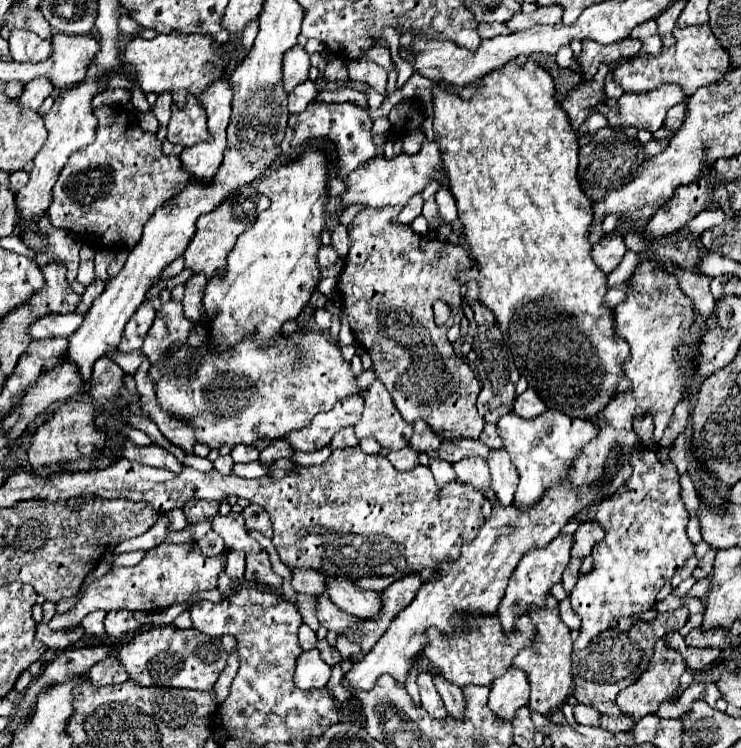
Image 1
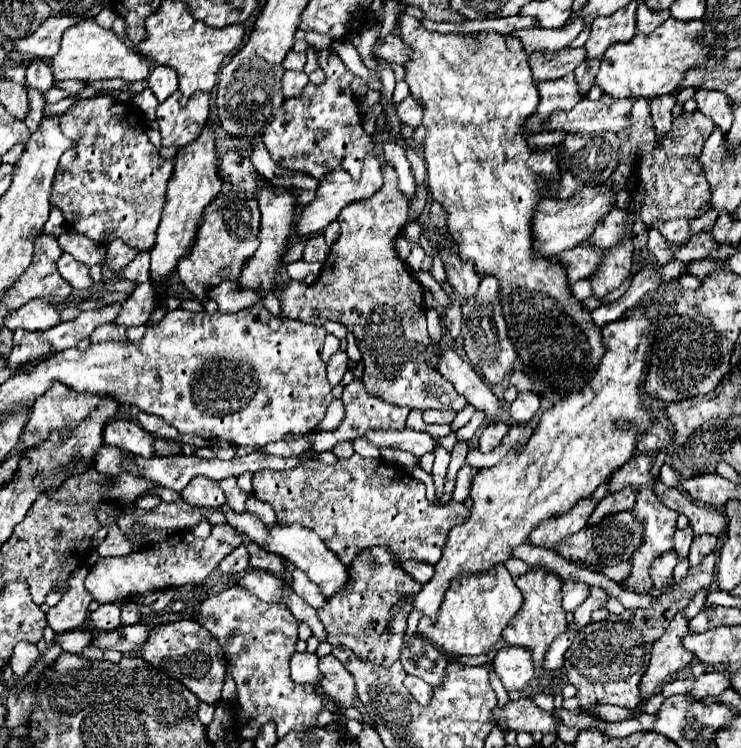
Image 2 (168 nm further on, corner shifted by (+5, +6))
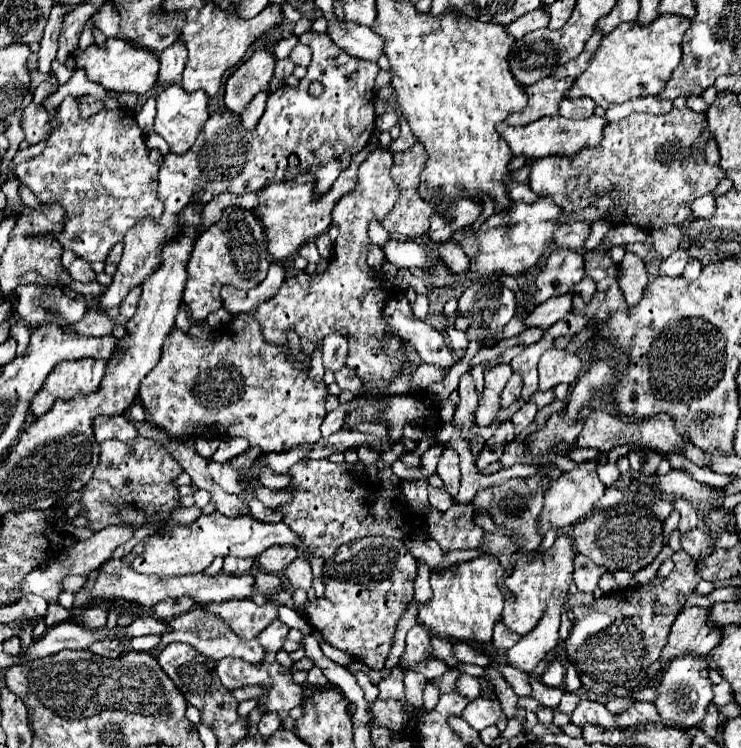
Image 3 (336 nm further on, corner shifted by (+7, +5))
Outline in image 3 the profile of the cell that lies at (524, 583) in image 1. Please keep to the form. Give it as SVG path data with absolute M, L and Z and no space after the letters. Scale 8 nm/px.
M579 463L573 471L567 471L563 477L553 481L553 485L545 493L545 505L537 519L539 535L545 535L549 529L563 529L569 527L593 511L593 505L603 497L605 485L599 481L595 473L597 463Z

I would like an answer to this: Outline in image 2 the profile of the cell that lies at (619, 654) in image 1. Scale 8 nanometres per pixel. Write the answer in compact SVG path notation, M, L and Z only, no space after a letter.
M709 554L699 566L689 568L687 576L681 578L669 592L663 592L659 600L651 606L651 610L627 608L623 614L609 614L605 620L591 622L577 632L571 648L565 652L563 668L567 680L579 688L577 698L585 712L595 704L615 704L627 710L633 710L641 704L639 682L643 672L647 670L653 642L665 632L671 616L687 608L697 590L703 588L701 582L705 582L705 588L711 588L711 584L715 582L717 560L717 554Z

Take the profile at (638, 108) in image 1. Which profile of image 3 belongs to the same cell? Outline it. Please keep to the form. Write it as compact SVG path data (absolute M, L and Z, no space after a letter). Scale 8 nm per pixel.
M549 115L525 127L511 127L511 125L499 123L497 131L509 143L513 155L525 155L531 159L539 159L545 155L573 155L585 147L597 145L597 141L601 141L601 133L605 125L607 125L607 119L599 115L591 115L587 119L565 119L561 115Z

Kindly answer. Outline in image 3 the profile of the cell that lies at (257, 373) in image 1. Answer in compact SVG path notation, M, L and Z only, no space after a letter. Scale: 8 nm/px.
M239 313L211 339L191 337L181 329L173 329L165 339L159 363L141 383L139 399L145 407L147 421L161 427L169 437L245 437L249 445L257 445L263 453L285 453L321 439L319 425L327 413L327 385L309 377L307 361L309 355L301 349L297 333L289 331L283 345L269 343L257 319Z

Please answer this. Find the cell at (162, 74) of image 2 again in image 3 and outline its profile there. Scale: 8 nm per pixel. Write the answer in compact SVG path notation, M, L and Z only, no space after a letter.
M175 41L171 47L167 47L159 55L159 63L161 63L161 69L159 69L157 83L161 87L171 85L171 83L179 83L181 73L183 73L183 65L185 65L185 45Z

